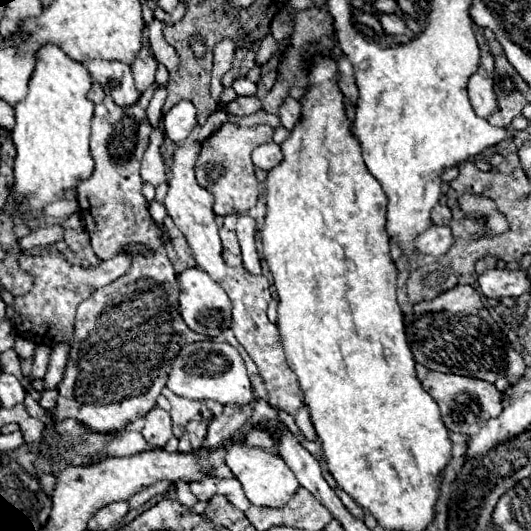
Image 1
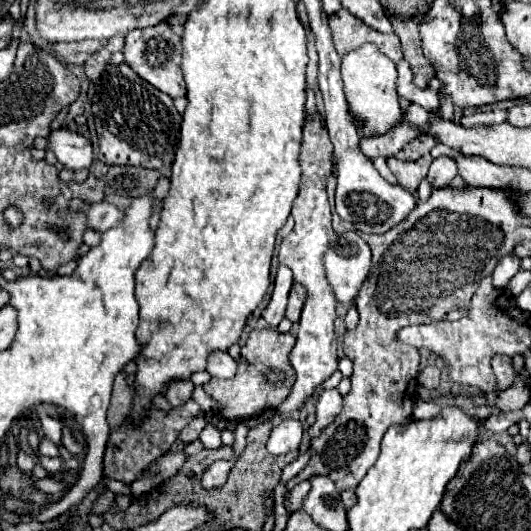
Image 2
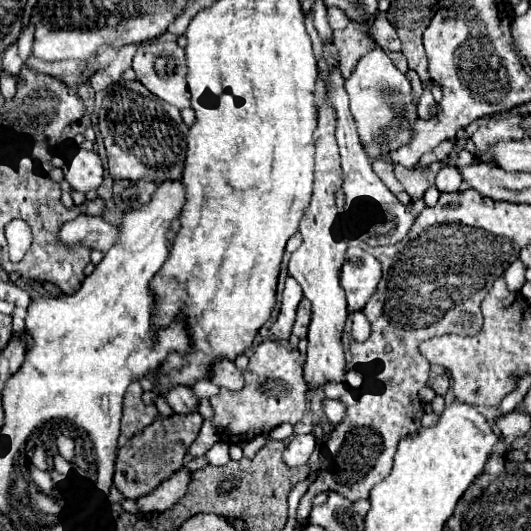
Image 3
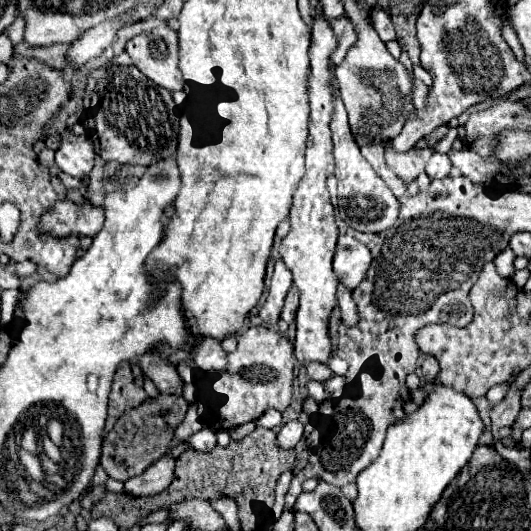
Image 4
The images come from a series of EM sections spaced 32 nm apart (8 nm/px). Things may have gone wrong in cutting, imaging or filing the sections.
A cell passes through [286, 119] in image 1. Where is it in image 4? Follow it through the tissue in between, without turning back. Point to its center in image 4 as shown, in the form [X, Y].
[166, 377]

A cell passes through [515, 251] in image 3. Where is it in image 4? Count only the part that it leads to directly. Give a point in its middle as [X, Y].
[422, 271]

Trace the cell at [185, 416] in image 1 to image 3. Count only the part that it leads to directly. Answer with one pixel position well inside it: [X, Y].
[415, 182]

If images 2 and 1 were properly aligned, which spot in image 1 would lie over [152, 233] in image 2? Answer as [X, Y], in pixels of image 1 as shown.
[390, 244]

